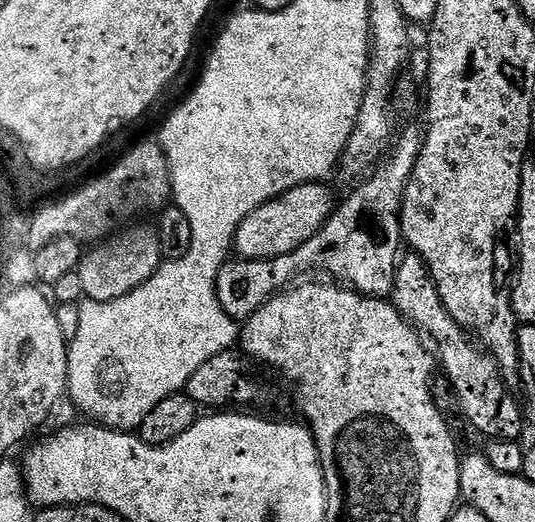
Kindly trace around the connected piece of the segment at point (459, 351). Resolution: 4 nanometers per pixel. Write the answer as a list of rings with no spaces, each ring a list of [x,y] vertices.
[[[412,250],[406,251],[400,258],[394,288],[389,300],[404,319],[414,327],[420,338],[421,345],[434,358],[442,375],[444,372],[453,390],[453,396],[457,402],[459,412],[466,422],[473,429],[485,435],[485,438],[502,437],[506,433],[504,432],[505,422],[503,420],[504,381],[494,369],[491,369],[491,371],[486,368],[488,362],[486,355],[475,350],[474,346],[469,342],[470,337],[465,330],[458,326],[454,318],[450,316],[449,311],[443,306],[442,300],[438,296],[437,288],[434,287],[432,277],[429,275],[429,269],[417,252]]]

